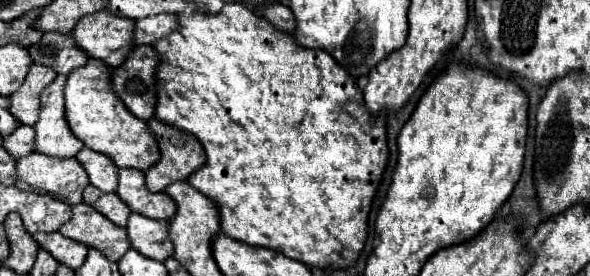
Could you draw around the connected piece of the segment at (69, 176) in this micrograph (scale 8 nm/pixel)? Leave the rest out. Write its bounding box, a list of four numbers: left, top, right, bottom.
[16,152,88,206]

